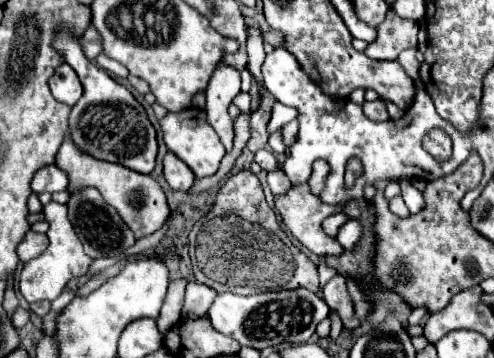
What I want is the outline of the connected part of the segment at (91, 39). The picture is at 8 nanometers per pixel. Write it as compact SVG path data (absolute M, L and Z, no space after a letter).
M92 24L86 28L84 36L82 36L82 48L86 52L86 58L94 62L94 58L102 52L102 40L100 34L96 34L96 28L92 28Z

